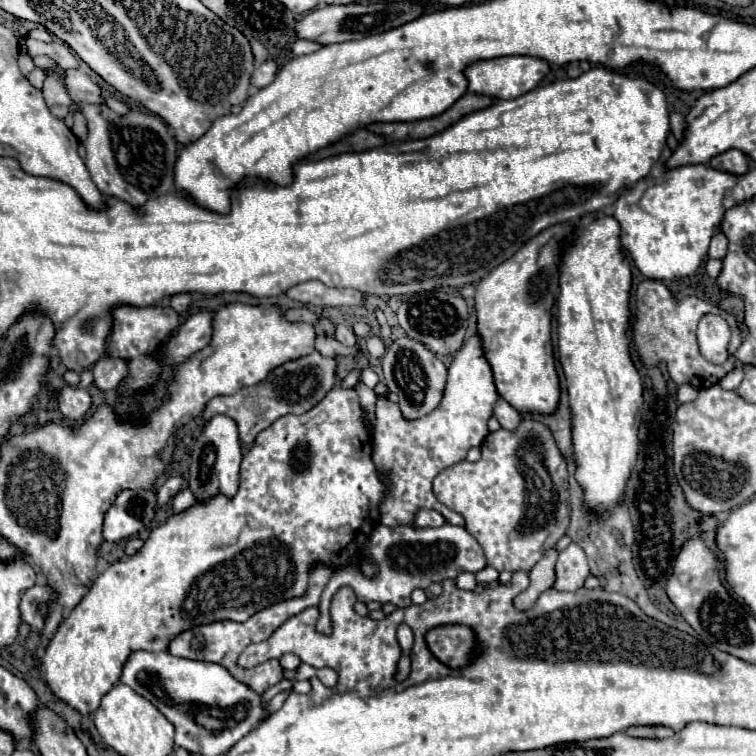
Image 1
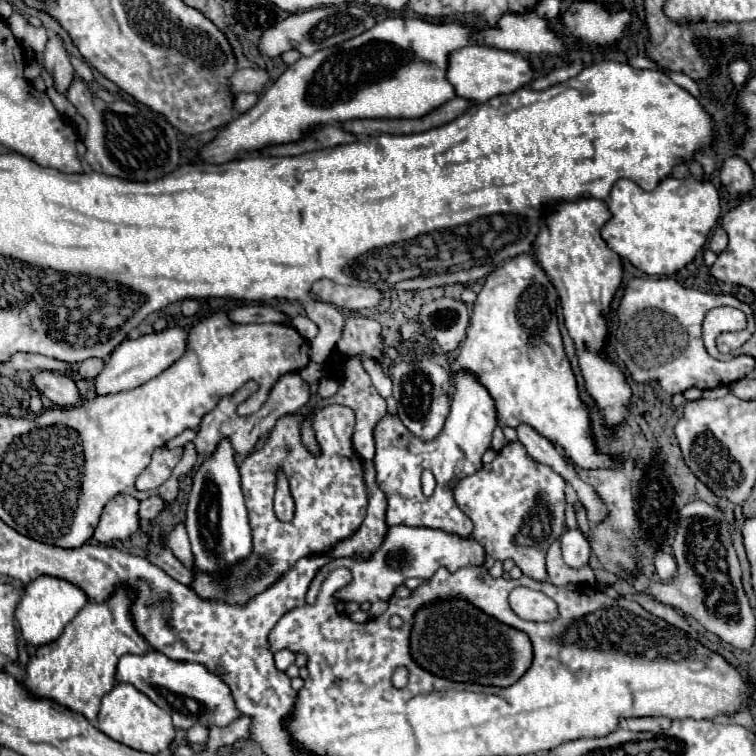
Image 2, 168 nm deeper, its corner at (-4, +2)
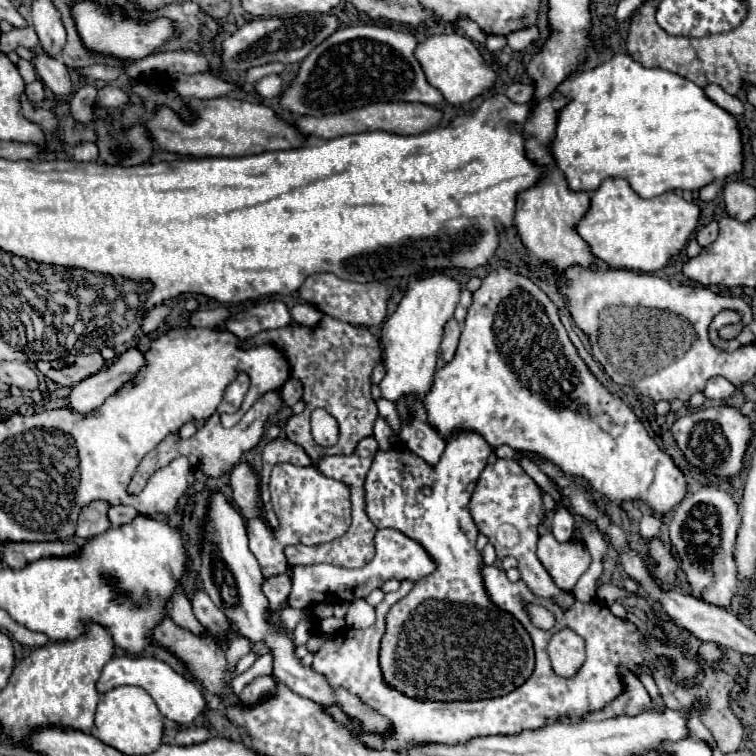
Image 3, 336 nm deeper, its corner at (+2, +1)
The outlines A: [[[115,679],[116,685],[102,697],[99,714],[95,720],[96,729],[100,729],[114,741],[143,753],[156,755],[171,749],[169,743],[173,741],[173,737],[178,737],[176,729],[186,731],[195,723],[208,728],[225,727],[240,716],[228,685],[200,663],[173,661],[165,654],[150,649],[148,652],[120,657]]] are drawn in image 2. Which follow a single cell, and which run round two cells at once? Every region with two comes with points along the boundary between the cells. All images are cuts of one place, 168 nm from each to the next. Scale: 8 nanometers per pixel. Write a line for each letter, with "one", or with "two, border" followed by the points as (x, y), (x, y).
A: two, border (116, 683), (129, 682), (144, 692), (169, 715), (172, 724), (176, 728)

